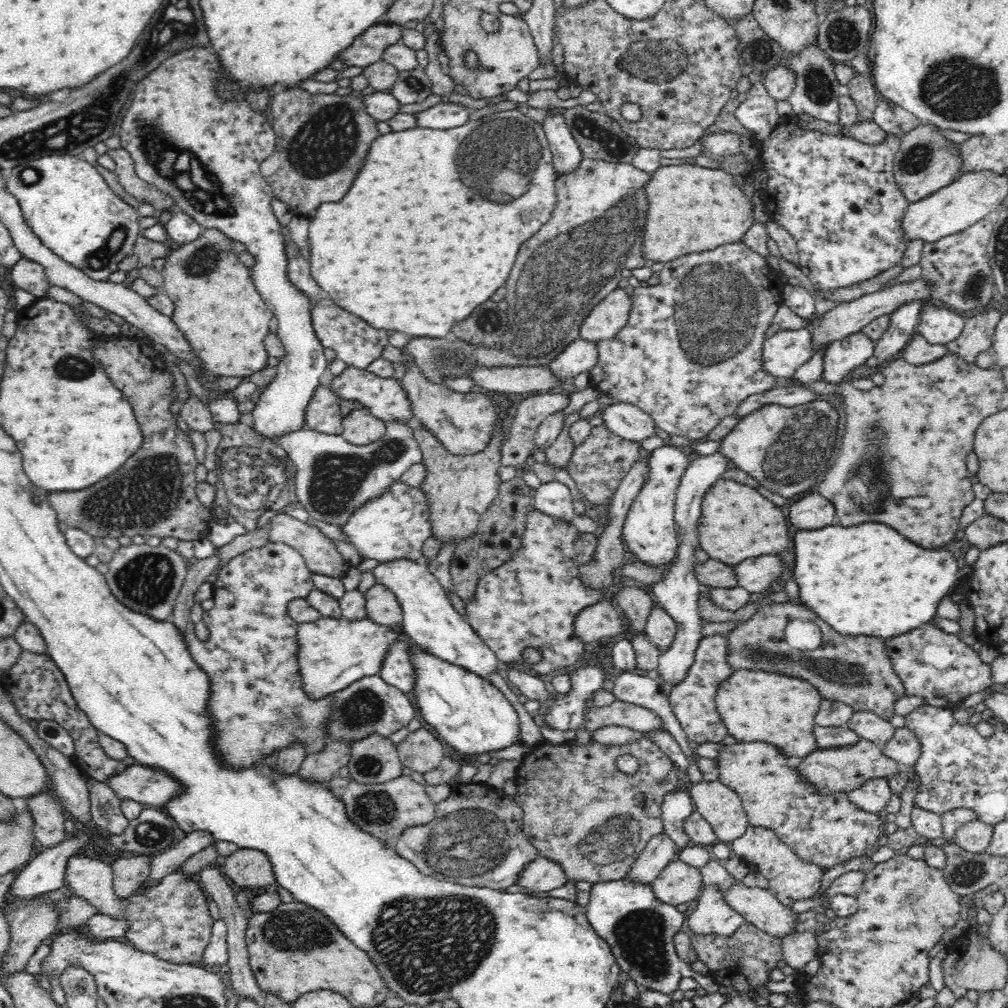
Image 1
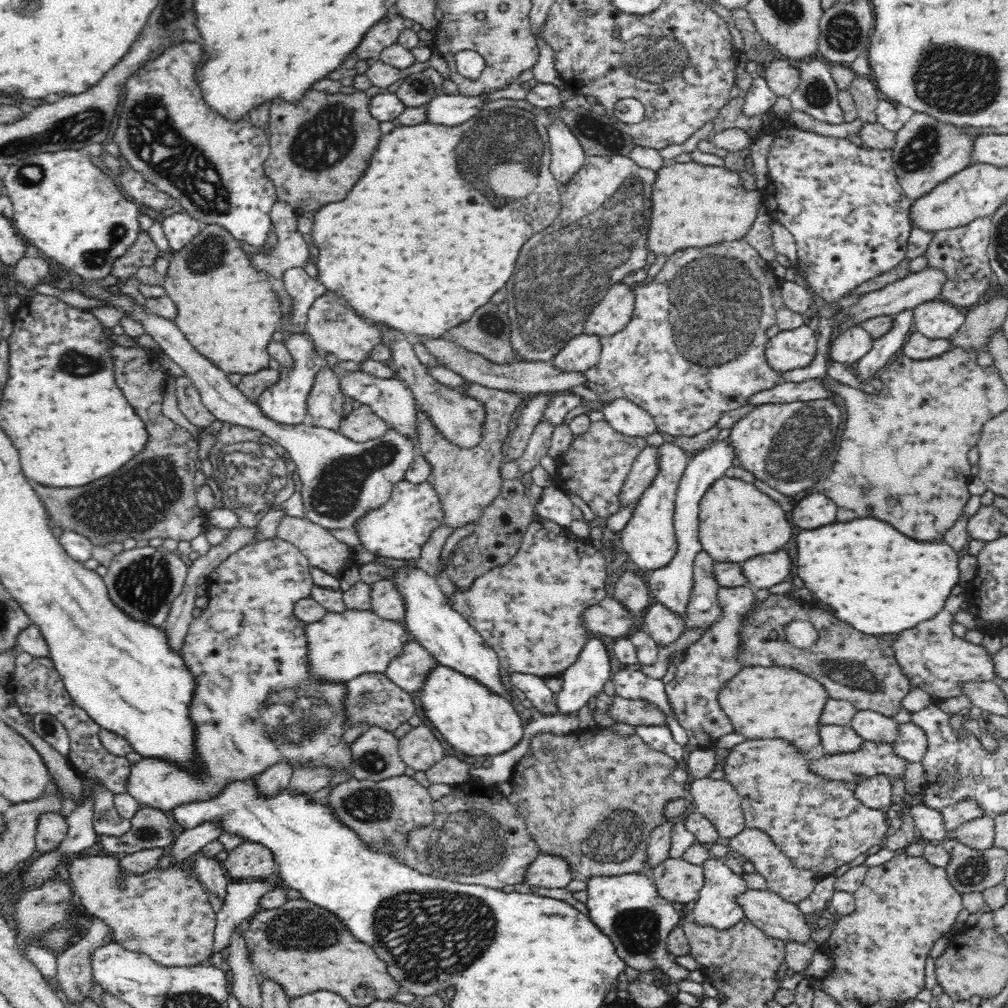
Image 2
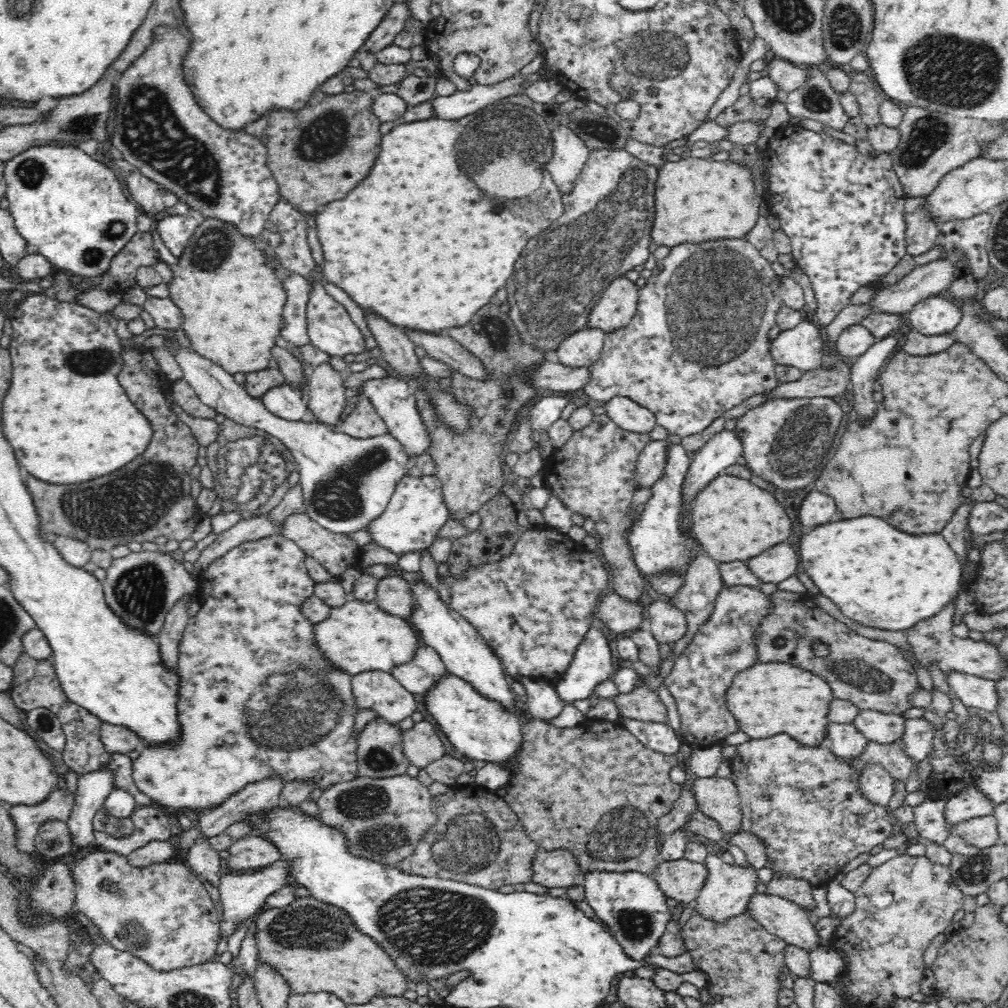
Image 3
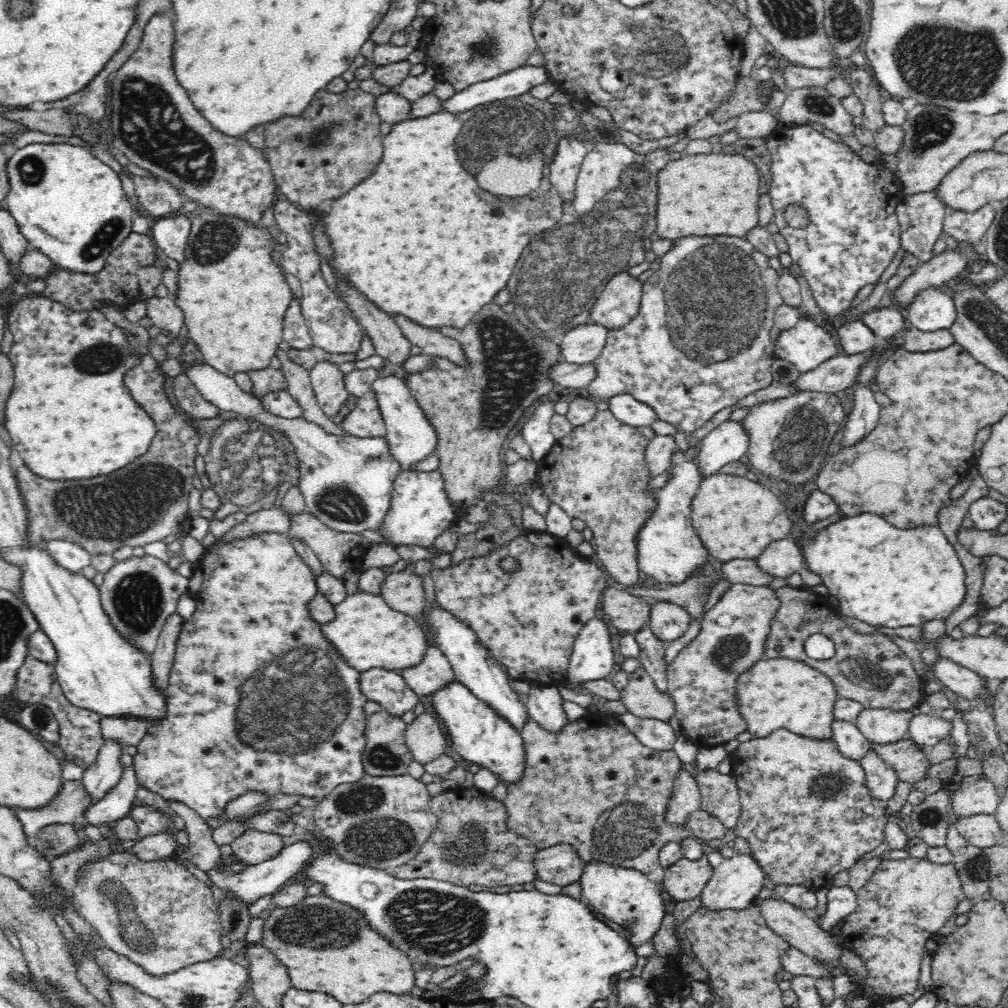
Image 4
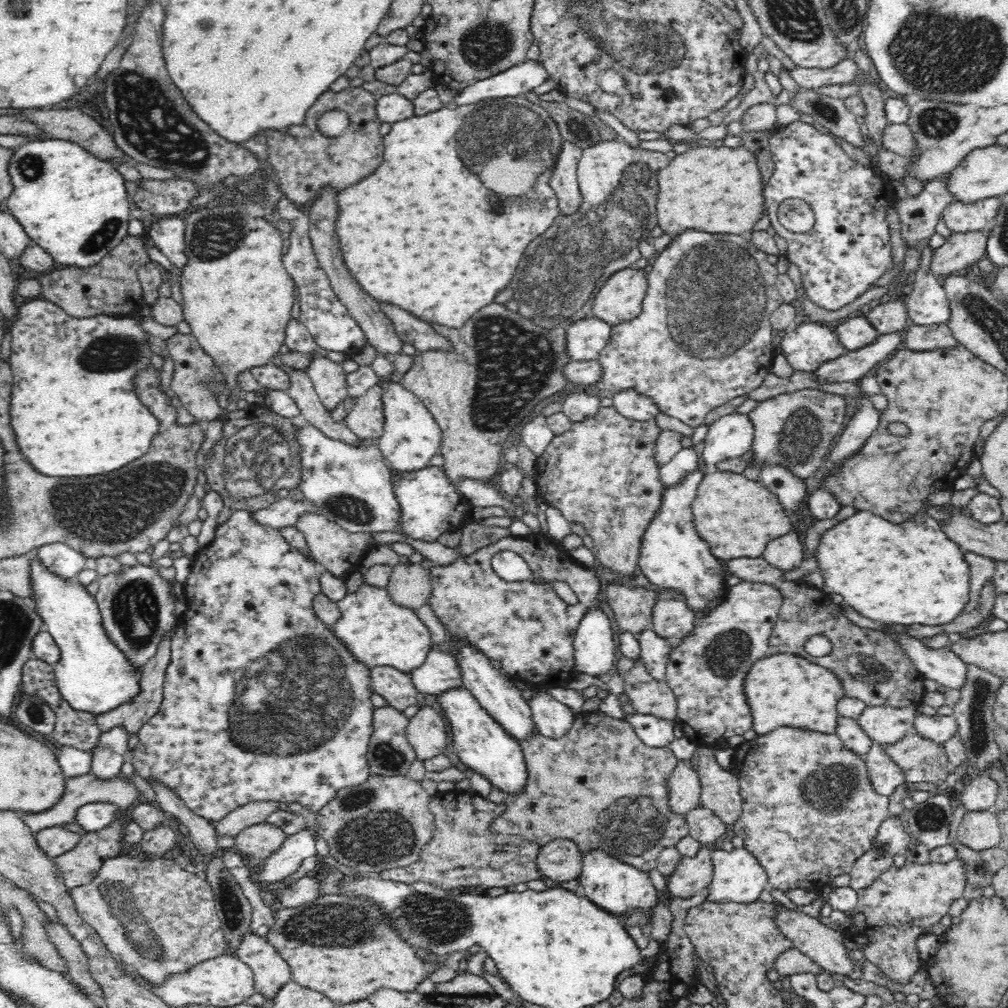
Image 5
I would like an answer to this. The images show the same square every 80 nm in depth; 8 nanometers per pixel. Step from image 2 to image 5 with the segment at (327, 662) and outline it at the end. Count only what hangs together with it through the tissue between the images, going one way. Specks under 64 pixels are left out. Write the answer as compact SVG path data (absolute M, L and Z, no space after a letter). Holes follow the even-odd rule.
M364 582L337 603L342 614L331 626L332 631L362 663L370 668L390 665L406 673L424 664L433 645L430 630L414 607L400 605L392 599L388 587Z

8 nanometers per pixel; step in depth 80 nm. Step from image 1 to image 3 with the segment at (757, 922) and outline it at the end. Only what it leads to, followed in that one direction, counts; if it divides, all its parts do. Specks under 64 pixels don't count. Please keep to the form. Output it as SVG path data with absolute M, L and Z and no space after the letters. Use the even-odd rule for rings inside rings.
M756 893L748 904L748 911L770 934L785 940L788 945L808 953L822 946L831 949L830 940L820 943L820 933L808 918L808 912L790 900L769 893Z

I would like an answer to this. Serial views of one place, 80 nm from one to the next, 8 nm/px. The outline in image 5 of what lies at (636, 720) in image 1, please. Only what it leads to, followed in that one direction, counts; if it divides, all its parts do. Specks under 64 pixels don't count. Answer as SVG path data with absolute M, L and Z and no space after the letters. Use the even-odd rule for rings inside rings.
M634 659L632 668L623 675L625 695L636 713L664 720L677 719L677 699L665 680L657 680L646 670L642 659Z

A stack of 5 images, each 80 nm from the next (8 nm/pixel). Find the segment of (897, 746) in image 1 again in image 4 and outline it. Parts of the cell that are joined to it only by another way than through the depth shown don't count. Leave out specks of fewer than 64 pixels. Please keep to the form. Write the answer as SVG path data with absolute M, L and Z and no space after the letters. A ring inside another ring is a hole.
M939 713L918 714L910 722L908 737L921 748L931 748L944 740L952 732L952 722L942 718Z

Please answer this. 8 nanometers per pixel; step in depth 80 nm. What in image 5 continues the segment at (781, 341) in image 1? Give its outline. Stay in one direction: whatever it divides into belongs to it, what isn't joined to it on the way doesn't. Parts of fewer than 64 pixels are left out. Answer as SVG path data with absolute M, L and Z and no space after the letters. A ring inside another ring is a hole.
M809 321L787 331L781 342L782 354L796 370L815 372L826 362L844 356L849 350L841 344L831 326Z

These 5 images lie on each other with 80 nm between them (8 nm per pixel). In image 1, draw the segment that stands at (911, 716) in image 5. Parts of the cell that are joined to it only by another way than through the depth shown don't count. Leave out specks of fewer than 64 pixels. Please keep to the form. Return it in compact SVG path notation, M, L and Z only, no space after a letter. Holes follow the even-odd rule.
M856 711L846 725L861 737L876 745L886 746L894 739L895 728L892 722L870 711Z

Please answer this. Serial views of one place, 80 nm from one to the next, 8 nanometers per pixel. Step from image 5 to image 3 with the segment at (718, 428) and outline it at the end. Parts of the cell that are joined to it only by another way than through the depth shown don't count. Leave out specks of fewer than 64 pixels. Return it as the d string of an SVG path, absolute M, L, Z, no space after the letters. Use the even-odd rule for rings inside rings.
M723 428L695 452L682 490L685 510L688 510L694 494L701 491L716 476L720 476L726 467L743 461L743 450L744 443L738 433Z

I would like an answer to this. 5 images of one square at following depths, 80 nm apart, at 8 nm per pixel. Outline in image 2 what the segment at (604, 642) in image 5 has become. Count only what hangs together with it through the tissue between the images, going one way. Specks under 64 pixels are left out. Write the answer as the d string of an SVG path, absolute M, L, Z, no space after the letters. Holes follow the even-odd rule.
M598 634L591 635L584 648L577 654L577 659L560 675L559 689L556 690L559 714L579 713L590 698L603 691L606 682L611 680L610 654Z

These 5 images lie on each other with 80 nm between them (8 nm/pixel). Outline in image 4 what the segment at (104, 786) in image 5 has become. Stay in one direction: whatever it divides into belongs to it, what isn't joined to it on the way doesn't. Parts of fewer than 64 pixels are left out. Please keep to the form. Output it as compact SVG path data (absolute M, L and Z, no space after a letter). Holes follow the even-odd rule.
M82 779L67 780L62 784L62 790L58 796L50 802L48 807L38 811L26 811L14 809L17 818L24 825L26 835L33 838L42 828L50 824L74 824L75 820L90 807L94 796L86 788Z

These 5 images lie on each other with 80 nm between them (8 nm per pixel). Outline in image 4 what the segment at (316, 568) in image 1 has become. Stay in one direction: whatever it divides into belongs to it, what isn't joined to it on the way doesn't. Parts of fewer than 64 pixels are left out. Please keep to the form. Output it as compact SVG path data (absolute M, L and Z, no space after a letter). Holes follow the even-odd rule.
M308 512L292 516L288 533L304 540L306 544L310 545L310 548L312 548L315 555L320 559L324 571L336 578L340 578L348 571L360 571L363 554L368 550L371 544L362 533L340 532L328 527L328 525L318 519L317 516Z

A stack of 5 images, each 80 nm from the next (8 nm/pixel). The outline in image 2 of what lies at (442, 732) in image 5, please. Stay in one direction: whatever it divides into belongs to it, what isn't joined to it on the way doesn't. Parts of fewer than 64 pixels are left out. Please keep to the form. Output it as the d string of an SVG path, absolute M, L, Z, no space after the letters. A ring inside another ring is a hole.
M421 724L412 727L408 734L400 740L399 754L406 766L417 771L425 771L445 757L442 746L443 744L432 734L432 730L426 724Z

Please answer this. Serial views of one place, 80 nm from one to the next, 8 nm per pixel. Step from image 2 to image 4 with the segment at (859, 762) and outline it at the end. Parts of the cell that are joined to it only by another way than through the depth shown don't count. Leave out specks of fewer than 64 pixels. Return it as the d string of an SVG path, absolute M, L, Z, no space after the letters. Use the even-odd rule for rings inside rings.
M908 736L893 744L873 744L877 754L896 769L898 778L904 782L920 782L927 778L930 758L926 749L921 748Z

